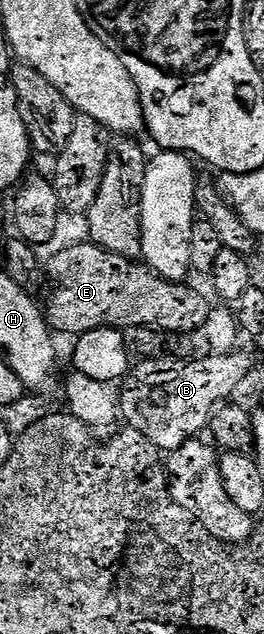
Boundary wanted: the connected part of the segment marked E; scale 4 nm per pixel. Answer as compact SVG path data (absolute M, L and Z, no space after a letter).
M89 242L70 244L60 249L51 258L50 264L48 260L44 272L48 277L48 292L50 288L46 304L44 300L44 315L55 333L67 332L70 338L80 337L97 328L157 328L163 333L194 334L203 327L212 309L196 289L189 288L189 283L165 280L145 263L120 258L120 254L112 254Z

